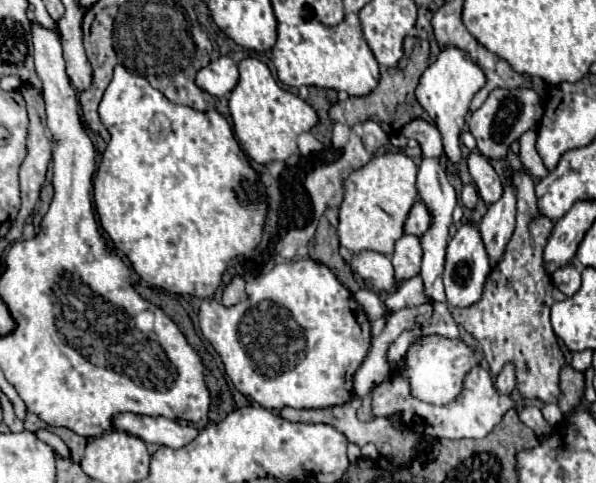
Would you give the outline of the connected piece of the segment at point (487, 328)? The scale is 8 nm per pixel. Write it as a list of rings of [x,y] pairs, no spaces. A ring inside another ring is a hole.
[[[515,174],[513,186],[517,190],[517,226],[511,242],[507,244],[505,258],[497,264],[499,268],[489,274],[483,298],[469,308],[453,308],[451,314],[457,324],[479,340],[491,374],[497,376],[505,362],[513,362],[521,398],[547,404],[557,402],[559,370],[565,364],[557,336],[549,322],[549,310],[555,302],[555,286],[543,262],[543,248],[553,222],[539,212],[535,184],[529,174]]]

